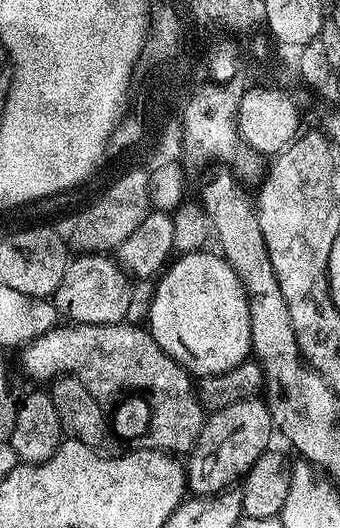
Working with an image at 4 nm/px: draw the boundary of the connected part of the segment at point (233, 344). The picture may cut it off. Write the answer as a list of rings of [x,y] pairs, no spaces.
[[[181,253],[181,258],[159,275],[146,323],[153,340],[193,376],[221,374],[249,361],[252,354],[250,308],[244,285],[224,257],[208,253]]]

